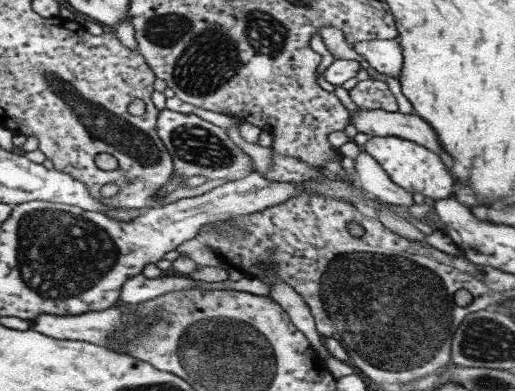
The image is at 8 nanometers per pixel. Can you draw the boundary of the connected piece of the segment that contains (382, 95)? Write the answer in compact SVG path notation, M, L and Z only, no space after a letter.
M370 77L368 80L357 82L348 93L357 108L398 112L397 100L386 82Z

